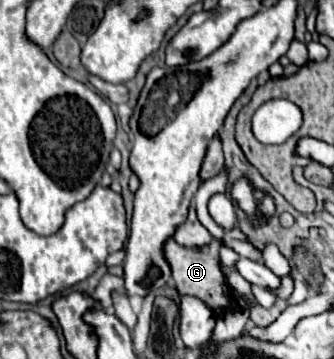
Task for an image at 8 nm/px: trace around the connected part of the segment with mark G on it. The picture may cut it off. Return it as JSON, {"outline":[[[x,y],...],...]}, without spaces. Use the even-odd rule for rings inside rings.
{"outline":[[[216,238],[206,247],[206,250],[186,250],[184,246],[178,246],[174,240],[170,240],[170,246],[166,246],[166,258],[170,258],[170,268],[172,268],[172,278],[176,282],[176,288],[180,294],[192,294],[206,302],[206,306],[220,316],[226,312],[230,304],[230,290],[226,286],[224,274],[220,272],[220,242]]]}

